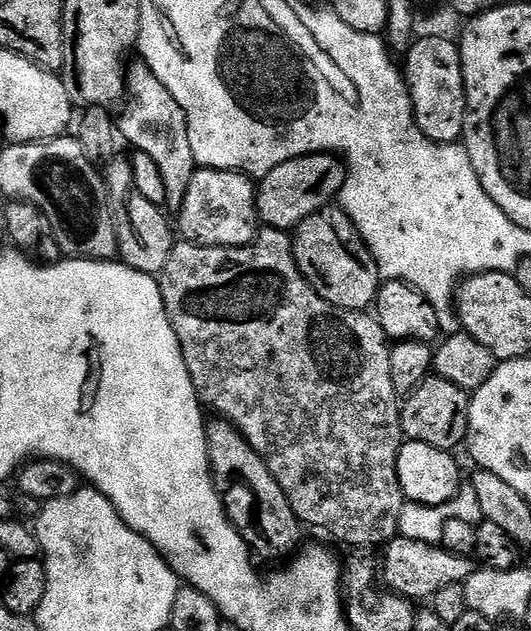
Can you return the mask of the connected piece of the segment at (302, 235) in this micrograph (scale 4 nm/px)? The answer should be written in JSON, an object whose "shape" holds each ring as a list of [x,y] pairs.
{"shape":[[[328,206],[305,218],[295,229],[291,249],[301,274],[329,302],[350,312],[370,309],[379,293],[381,277],[377,262],[365,246],[361,234],[355,229],[352,213]]]}

